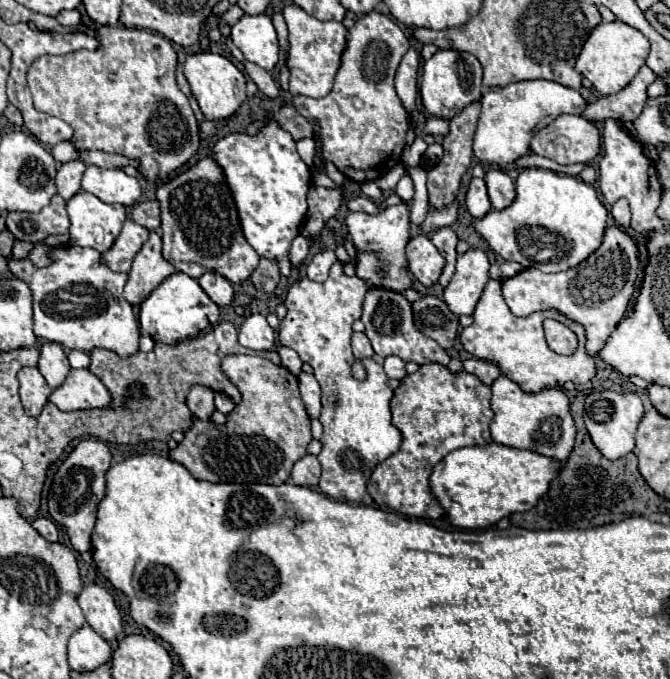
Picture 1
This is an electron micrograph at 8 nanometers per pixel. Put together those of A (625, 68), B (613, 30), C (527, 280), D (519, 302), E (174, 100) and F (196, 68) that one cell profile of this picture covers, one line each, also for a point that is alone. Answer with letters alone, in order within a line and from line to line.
A B
C D
E
F

